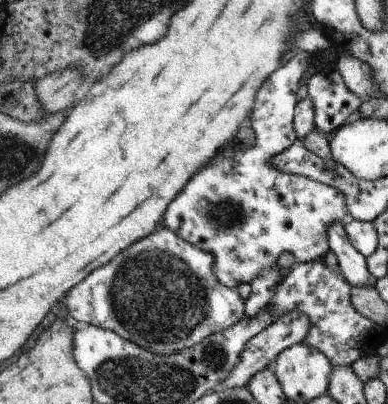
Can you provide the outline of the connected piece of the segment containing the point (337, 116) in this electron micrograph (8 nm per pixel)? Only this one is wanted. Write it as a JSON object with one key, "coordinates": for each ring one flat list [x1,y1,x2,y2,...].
{"coordinates":[[337,69,319,71,306,77,308,97,313,102,314,125,323,133,339,130,355,117,363,105,359,95,349,91]]}

